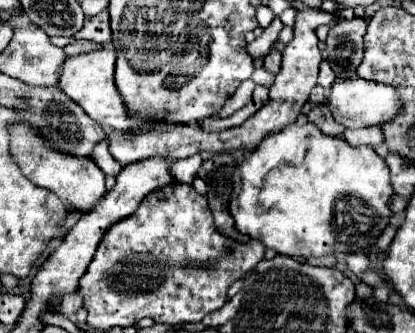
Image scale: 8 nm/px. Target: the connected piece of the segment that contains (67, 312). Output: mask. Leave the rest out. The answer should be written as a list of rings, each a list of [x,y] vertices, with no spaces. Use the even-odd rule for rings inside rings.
[[[71,293],[71,295],[65,295],[65,297],[61,299],[61,305],[59,305],[59,313],[61,313],[61,315],[71,317],[71,315],[75,315],[79,309],[81,309],[81,297],[79,297],[79,293]]]

